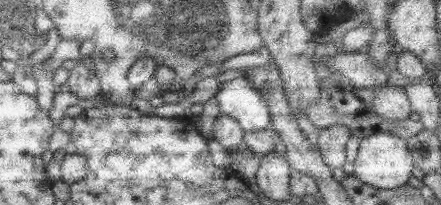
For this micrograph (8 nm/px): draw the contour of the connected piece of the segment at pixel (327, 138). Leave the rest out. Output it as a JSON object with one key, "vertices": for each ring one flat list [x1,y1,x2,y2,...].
{"vertices":[[331,126,331,128,323,128,319,132,319,140,317,146,325,156,325,162,331,168,339,168,347,162,349,158,349,140,351,140,353,132,349,126]]}

